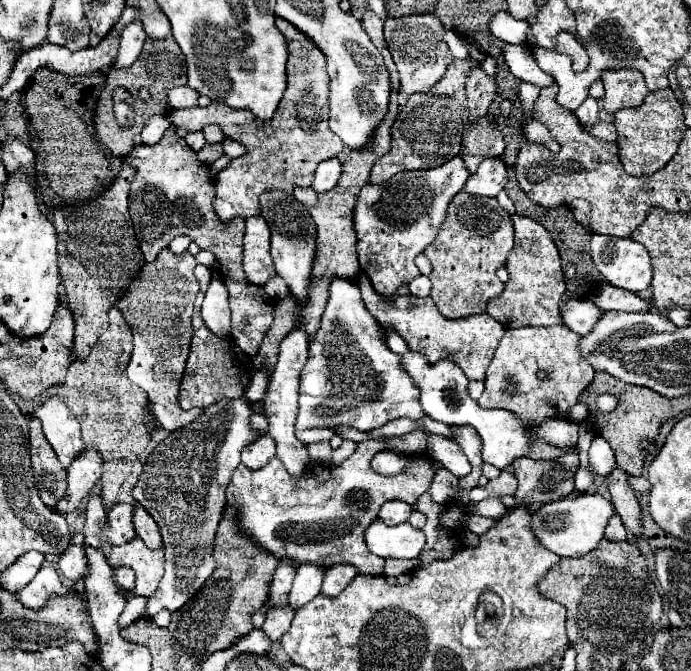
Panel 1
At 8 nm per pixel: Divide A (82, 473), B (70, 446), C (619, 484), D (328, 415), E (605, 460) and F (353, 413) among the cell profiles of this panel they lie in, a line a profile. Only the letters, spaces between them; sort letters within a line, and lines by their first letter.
A
B
C
D F
E

